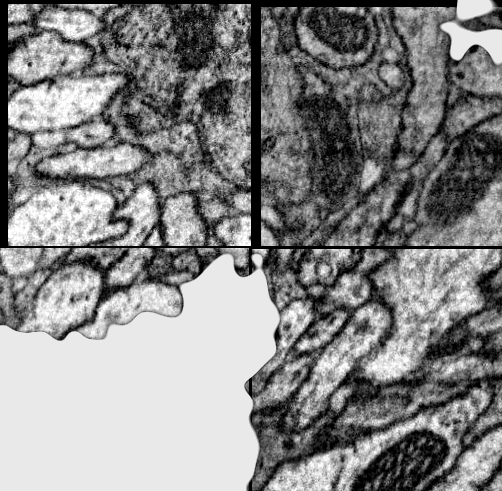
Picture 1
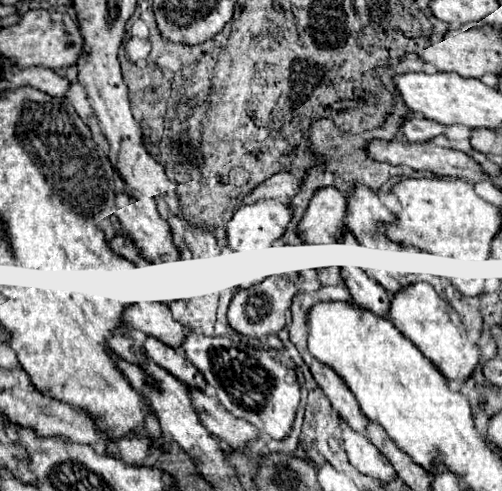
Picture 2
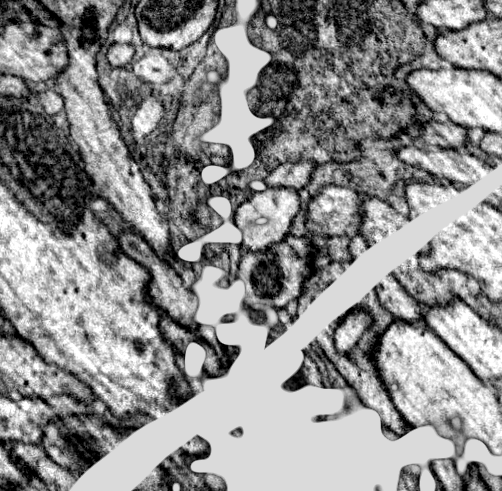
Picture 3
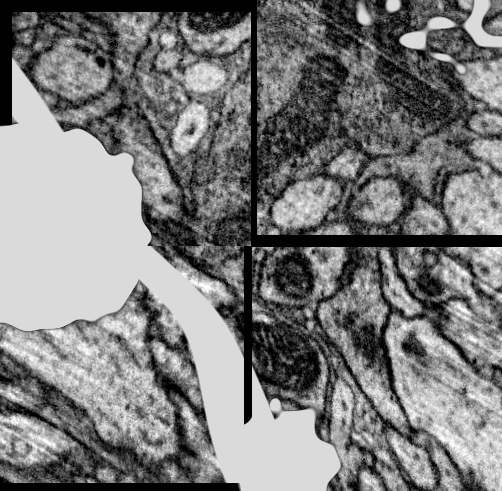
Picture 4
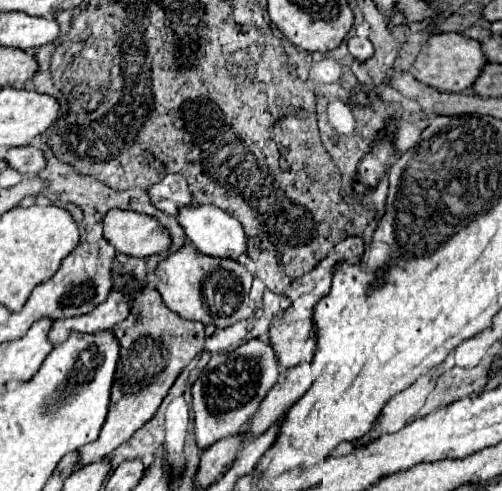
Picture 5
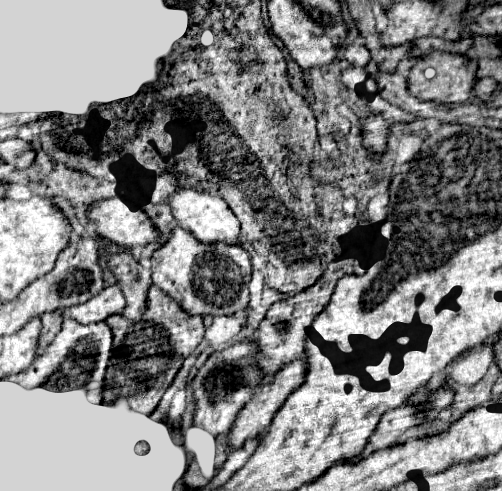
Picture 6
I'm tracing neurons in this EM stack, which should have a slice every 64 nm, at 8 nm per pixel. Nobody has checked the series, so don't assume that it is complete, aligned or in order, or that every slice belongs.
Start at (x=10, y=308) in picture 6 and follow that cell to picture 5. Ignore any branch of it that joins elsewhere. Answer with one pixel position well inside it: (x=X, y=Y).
(x=84, y=280)

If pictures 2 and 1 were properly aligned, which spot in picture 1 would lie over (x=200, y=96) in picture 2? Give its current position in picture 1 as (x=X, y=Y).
(x=323, y=118)

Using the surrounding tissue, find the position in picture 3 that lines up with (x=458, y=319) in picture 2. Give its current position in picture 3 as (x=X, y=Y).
(x=483, y=318)

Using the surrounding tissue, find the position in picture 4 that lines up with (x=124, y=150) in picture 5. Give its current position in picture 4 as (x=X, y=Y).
(x=403, y=117)

